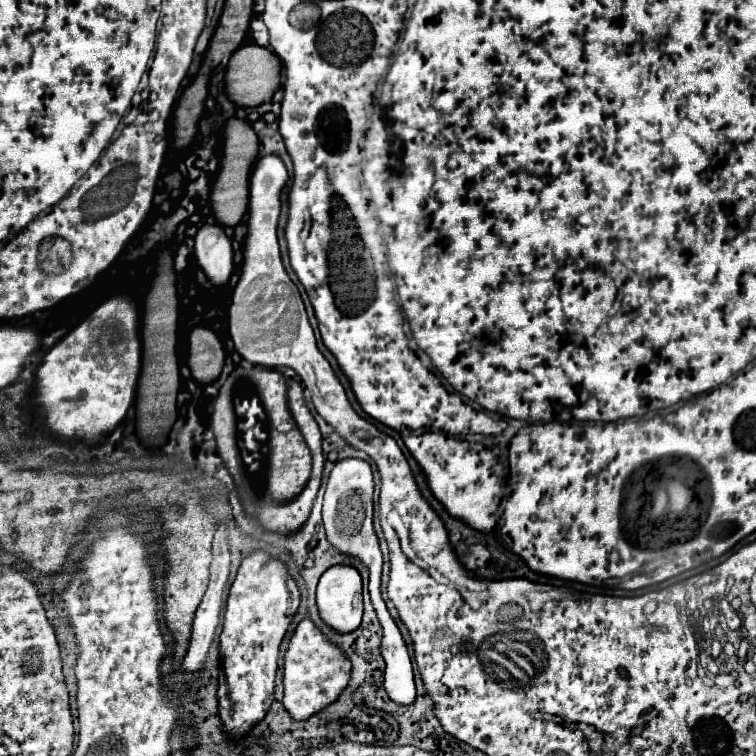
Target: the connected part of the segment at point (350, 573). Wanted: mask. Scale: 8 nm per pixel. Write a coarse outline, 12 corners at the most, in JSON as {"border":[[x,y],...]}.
{"border":[[330,567],[316,591],[320,617],[340,633],[362,621],[362,577]]}

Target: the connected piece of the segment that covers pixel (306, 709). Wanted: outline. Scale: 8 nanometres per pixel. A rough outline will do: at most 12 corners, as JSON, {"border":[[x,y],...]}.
{"border":[[310,619],[284,657],[284,707],[304,721],[346,689],[352,663]]}

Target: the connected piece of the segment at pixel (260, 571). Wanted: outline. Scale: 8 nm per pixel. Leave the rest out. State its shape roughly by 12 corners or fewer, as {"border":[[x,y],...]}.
{"border":[[248,553],[220,635],[218,707],[242,737],[274,701],[300,605],[288,567]]}

